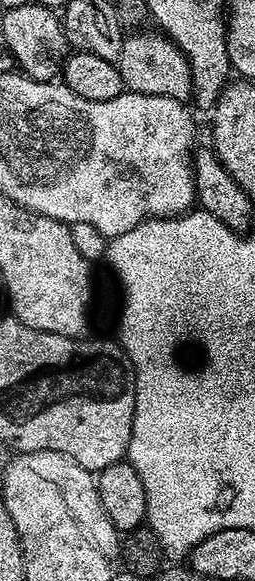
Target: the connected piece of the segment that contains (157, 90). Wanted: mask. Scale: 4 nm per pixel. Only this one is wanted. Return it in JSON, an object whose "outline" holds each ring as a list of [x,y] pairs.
{"outline":[[[157,32],[126,35],[123,50],[116,61],[125,87],[130,92],[142,92],[148,96],[166,96],[172,100],[188,101],[193,91],[193,71],[189,68],[189,60],[168,36]]]}

